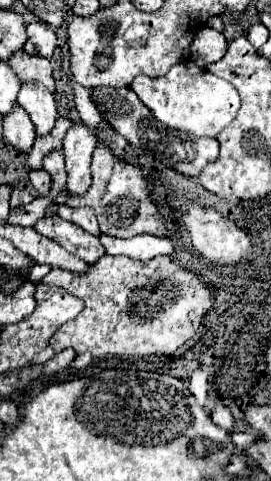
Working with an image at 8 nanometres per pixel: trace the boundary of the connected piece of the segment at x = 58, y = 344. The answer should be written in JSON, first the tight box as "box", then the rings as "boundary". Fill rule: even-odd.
{"box":[40,256,214,359],"boundary":[[[104,256],[100,258],[100,262],[90,266],[88,274],[84,276],[72,274],[68,270],[52,268],[40,282],[60,286],[72,296],[84,300],[86,304],[82,314],[78,314],[72,322],[66,322],[54,332],[54,336],[50,338],[50,346],[54,348],[54,352],[74,348],[78,354],[89,353],[92,357],[100,359],[108,356],[127,358],[147,357],[153,354],[172,355],[172,352],[176,352],[192,336],[192,332],[198,330],[202,316],[212,308],[212,300],[214,300],[212,290],[206,288],[198,280],[198,276],[180,268],[178,262],[172,262],[170,258],[162,258],[162,256],[146,260],[146,262],[134,260],[128,256]]]}

